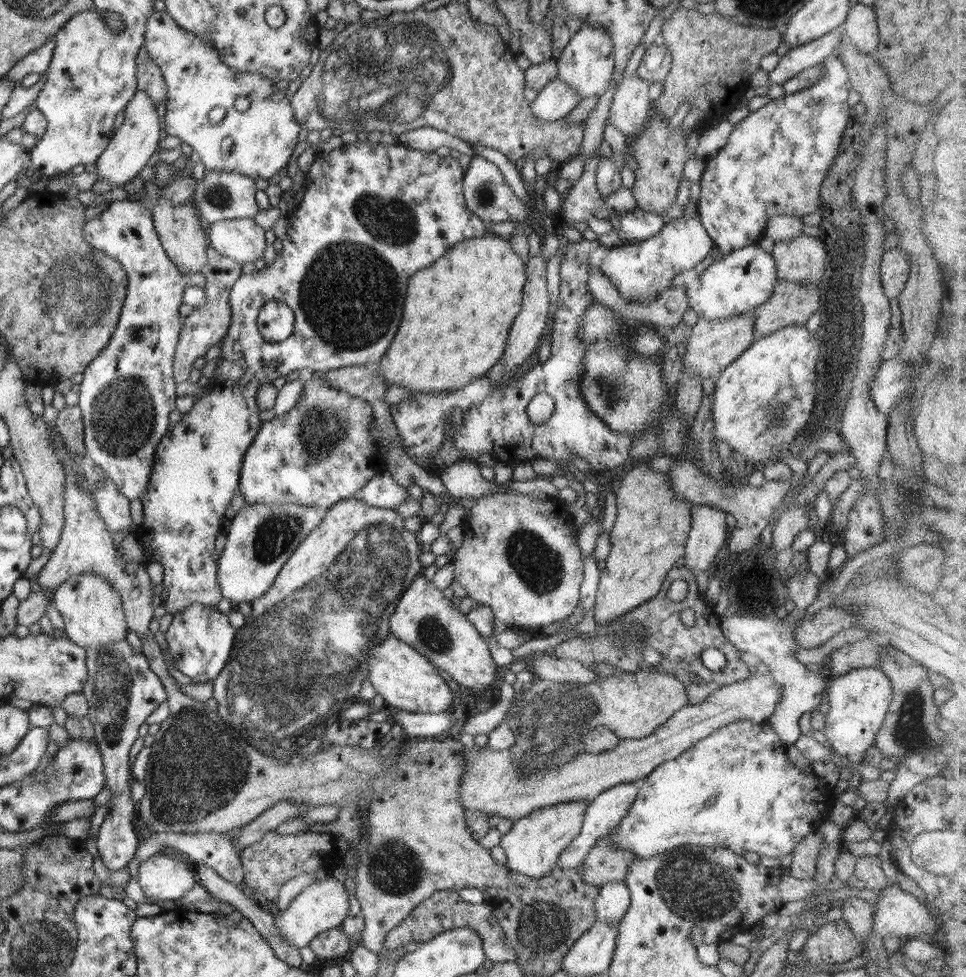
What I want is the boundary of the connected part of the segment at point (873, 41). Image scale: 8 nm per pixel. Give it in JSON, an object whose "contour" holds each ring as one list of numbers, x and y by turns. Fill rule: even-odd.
{"contour":[[853,1,842,27,858,52,870,56,878,50,877,16,872,7]]}

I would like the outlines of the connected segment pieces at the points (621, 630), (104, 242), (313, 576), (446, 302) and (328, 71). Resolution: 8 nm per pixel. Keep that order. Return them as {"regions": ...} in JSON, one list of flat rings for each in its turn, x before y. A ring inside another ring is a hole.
{"regions":[[[677,566,668,572,658,596,652,597,622,616,613,618,605,625,596,626,595,632,594,639,590,639,586,635,567,638,568,640,560,642,556,648,553,648,551,654,560,659,580,662,584,667,594,671,596,671,594,667,596,663,604,663,627,672,636,672,653,669,643,658,643,651,653,648,662,657,660,665,656,666,654,670,675,676,685,686,688,705,700,704,715,690,727,684,740,682,752,675,749,667,740,660,739,651,723,635,720,616,715,614,713,606,700,598,694,574,684,566],[675,580,684,580,688,585,688,596,680,602,672,601,666,594,666,590,667,592,669,590,668,586,670,588],[686,608,694,610,696,624,693,627,686,627,680,621,680,612],[709,648,718,649,726,655,726,667,720,672,709,670,702,663,702,653],[692,674,700,676,701,681,695,683,691,679]],[[123,199,122,201,111,202,108,208,101,214,98,214,96,218,88,220,83,226,83,237,84,240,96,251,102,251,106,256,117,260,123,270,126,271,128,279,128,286,125,296,124,305,119,317,119,323,117,329,113,332,111,339,108,344,100,351,100,354,96,358,91,359,91,363,84,369,83,380,80,383,80,392,78,399,78,406,81,408,83,416,83,435,85,444,86,458,93,460,94,464,97,464,106,474,108,478,116,485,116,488,126,498,139,499,140,495,143,494,144,489,147,487,150,473,152,472,153,463,153,452,155,451,156,445,160,442,160,439,170,429,170,419,168,415,172,410,175,409,176,396,176,381,173,377,173,360,176,352,176,345,178,344,181,331,181,319,179,308,182,304,182,296,184,294,184,288,190,285,190,281,177,269,177,266,170,260,167,252,161,245,158,233,156,232,153,216,150,209,139,202,138,200]],[[355,496,341,500,340,503,332,505,322,514,322,523,314,528,294,550,289,560,282,566,274,584,272,584,272,588,264,596,251,602,252,612,250,616,246,616,245,624,235,630,235,644,232,644,230,658,228,658,222,672,213,680,213,697,219,704,216,712,224,722,236,729,250,746,269,756,273,756,273,752,274,756,277,756,276,751,279,748,280,751,283,751,279,755,283,756,274,758,284,758,284,749,288,749,289,752,291,752,291,749,292,751,299,751,316,736,322,737,325,733,326,723,332,720,349,703,353,702,356,697,360,696,368,702,369,712,376,713,386,706,384,698,377,694,368,678,369,664,362,654,362,648,366,648,366,646,376,647,391,635,389,618,408,586,424,571,423,564,419,560,419,555,422,552,421,544,417,540,416,533,405,530,404,520,405,516,398,515,395,509,370,507]],[[487,234,483,237,474,237,466,240,461,240,453,244,448,250,429,264,426,268,413,273,408,279,408,294,404,299,403,316,399,329,390,343,386,354,383,359,376,366,383,379,387,382,388,386,397,385,404,386,410,390,409,397,414,396,416,393,435,393,435,392,448,392,460,388,462,385,469,383,473,378,486,375,487,372,502,358,505,353,506,341,511,329,511,324,516,316,520,313,521,304,523,301,523,288,525,285,526,273,525,264,516,253,514,253,512,243,504,240,496,234]],[[454,1,434,10,424,10,422,7,418,7,410,12,380,16,373,22,370,20,359,20,354,24,350,24,343,32,340,32,334,42,326,48,319,64,312,69,310,75,300,84,300,88,296,90,290,103,292,109,294,109,294,118,296,118,297,123,300,124,302,128,309,129,309,132,312,132,312,129,340,128,340,130,344,132,361,133,366,131,371,137,376,137,384,131,399,135,403,132,422,127,437,128,472,145,478,142,478,144,481,143,482,146,499,150,504,156,507,156,508,160,516,164,518,159,530,154,532,150,545,148,545,156,552,160,552,163,556,164,555,170,558,171,580,153,585,121,581,123,571,123,568,117,554,122,538,120,534,114,532,114,531,104,524,97,525,80,524,72,517,66,517,58,514,56,512,50,510,50,508,44,500,37,498,29,488,24,474,22,470,18,467,3]]]}

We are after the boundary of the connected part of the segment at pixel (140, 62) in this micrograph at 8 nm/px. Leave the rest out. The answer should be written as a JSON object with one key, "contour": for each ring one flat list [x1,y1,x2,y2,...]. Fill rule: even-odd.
{"contour":[[140,47,140,52,136,56,137,65,137,88,144,92,157,107,168,98,167,84,165,83,158,66,148,58,146,47]]}

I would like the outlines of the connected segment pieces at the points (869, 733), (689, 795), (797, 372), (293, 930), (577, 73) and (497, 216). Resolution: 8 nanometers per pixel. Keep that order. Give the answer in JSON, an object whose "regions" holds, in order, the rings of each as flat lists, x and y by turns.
{"regions":[[[860,667,827,680,825,701,830,705,826,713,825,729,819,737,842,757,860,759,875,744,876,733,888,717,893,688,890,679,876,667]],[[740,719,739,721,724,725,722,728,712,732,710,736,699,740,695,745,688,748,680,756,674,760,664,761,657,766,648,776,640,780,640,790,634,803,631,804,630,810,626,816,618,823,618,826,605,836,611,840,613,845,619,849,633,852,636,858,648,858,661,852,674,850,682,845,700,845,708,848,726,847,732,849,732,852,742,855,744,852,756,852,760,857,770,856,770,858,780,859,790,854,800,840,802,840,809,832,820,830,821,824,824,823,835,805,832,795,832,787,824,783,820,777,816,777,813,772,808,774,801,771,787,755,787,747,780,740,780,737,772,730,767,721,755,723]],[[786,326,771,335,756,338,732,364,715,377,712,393,713,433,716,440,726,442,736,452,736,456,748,462,749,468,760,468,765,462,775,460,782,449,788,450,788,444,806,426,816,398,814,384,818,348,818,339,805,326]],[[330,873,325,879,316,879,313,884,306,886,292,900,288,908,280,911,274,918,280,934,290,944,296,945,300,949,308,946,317,934,331,928,339,928,348,916,348,902,348,891,344,882,338,881]],[[584,23,572,36,568,46,564,47,560,60,556,62,558,78,569,84,568,88,578,92,580,102,591,96,600,97,605,94,610,81,613,80,615,64,612,40,606,34,606,29]],[[479,155,471,159,470,166,468,166,463,178,463,195,466,206,487,225,492,222,508,221,523,224,528,221,531,215,529,215,522,201,516,197,500,169]]]}

